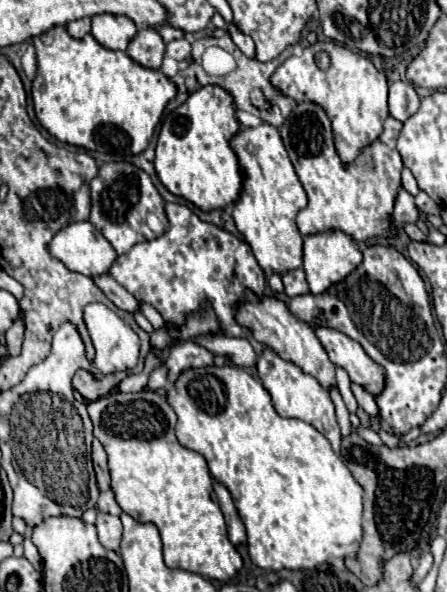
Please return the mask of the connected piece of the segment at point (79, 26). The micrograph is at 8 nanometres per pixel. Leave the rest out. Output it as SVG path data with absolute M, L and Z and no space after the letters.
M82 17L82 19L70 21L70 23L68 23L68 31L70 31L72 37L82 39L86 33L90 33L90 19L88 19L88 17Z

